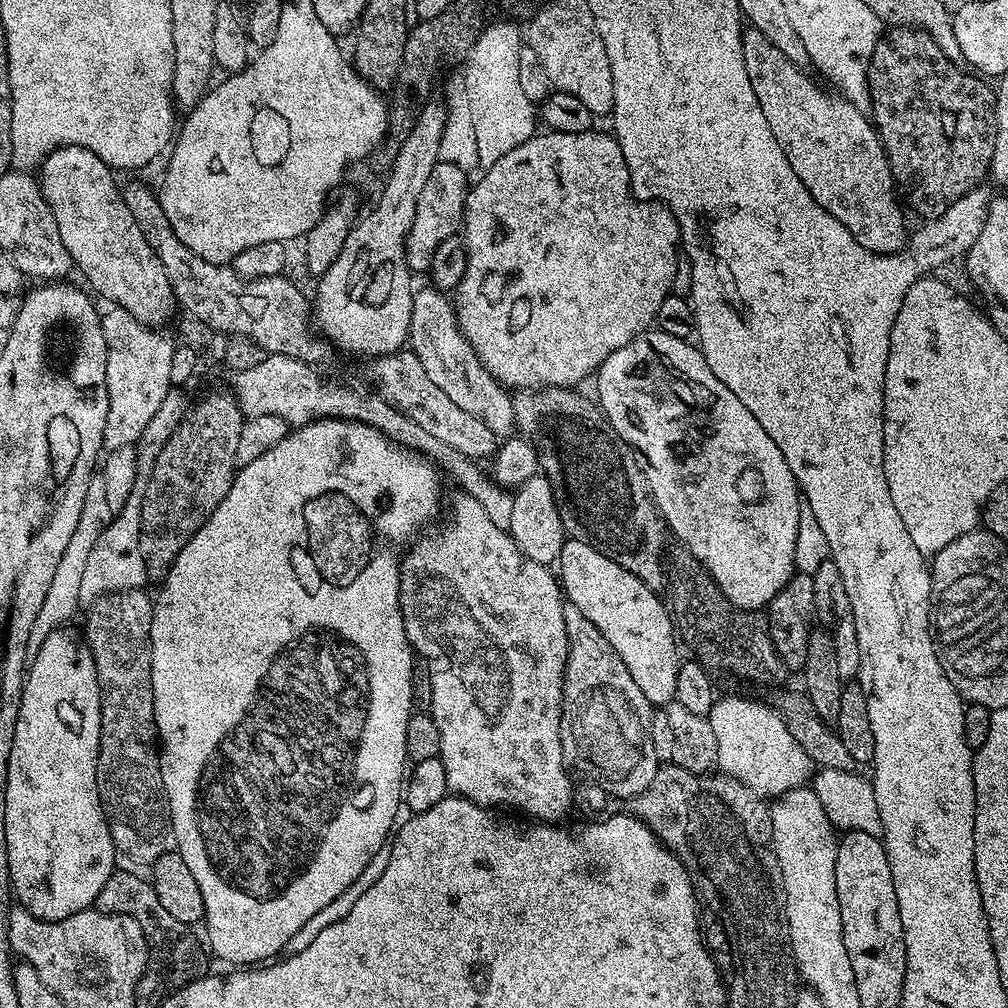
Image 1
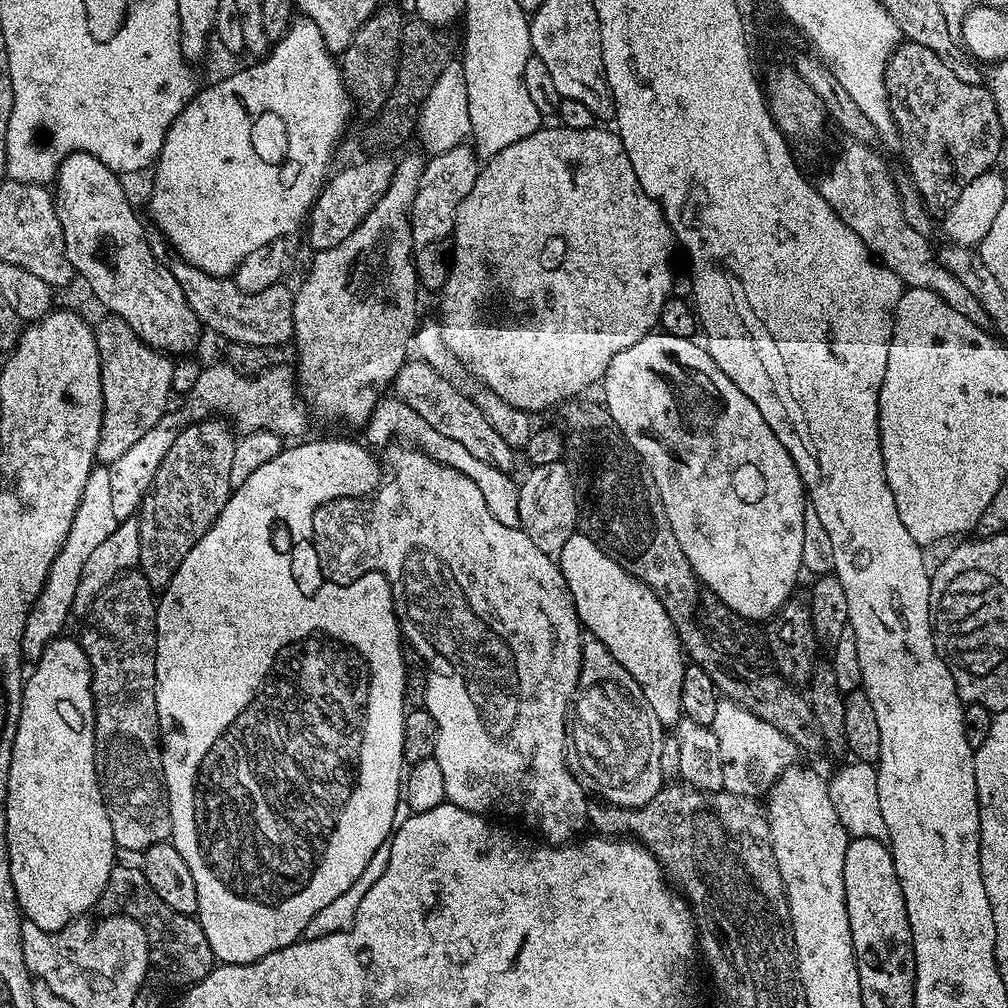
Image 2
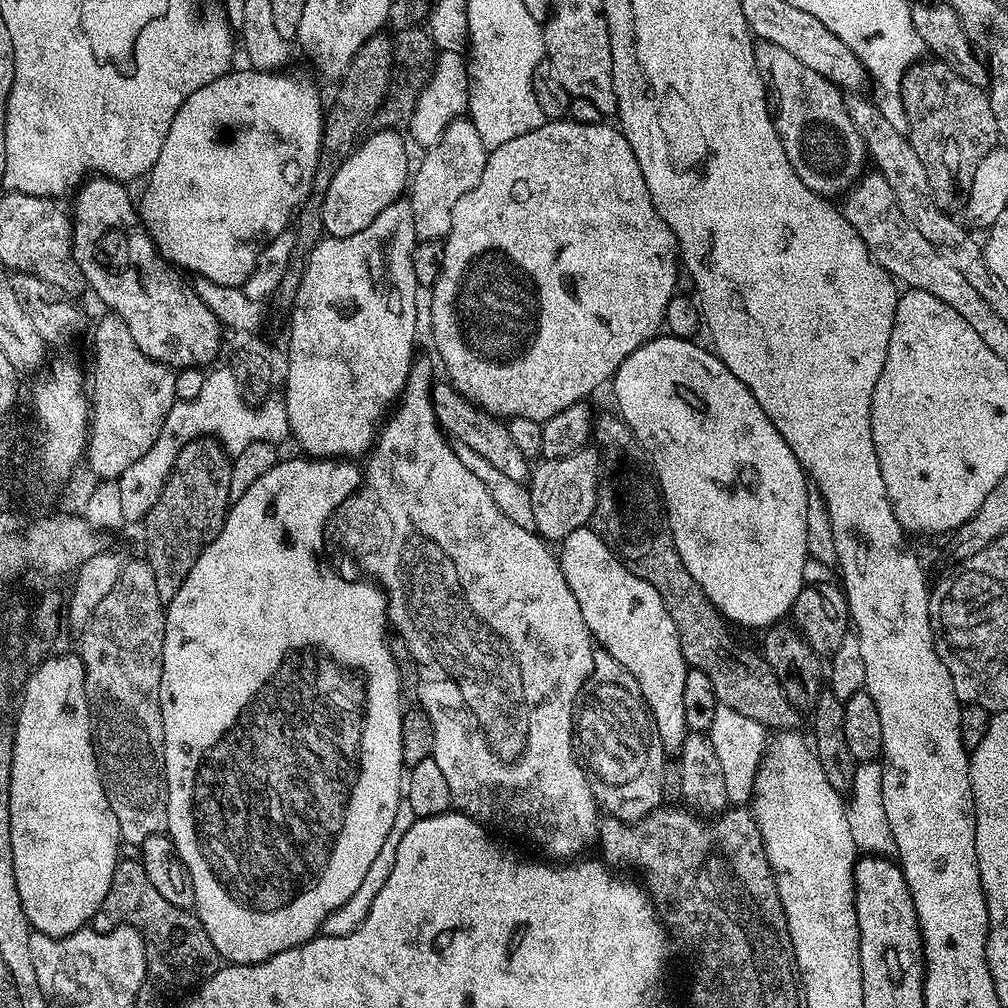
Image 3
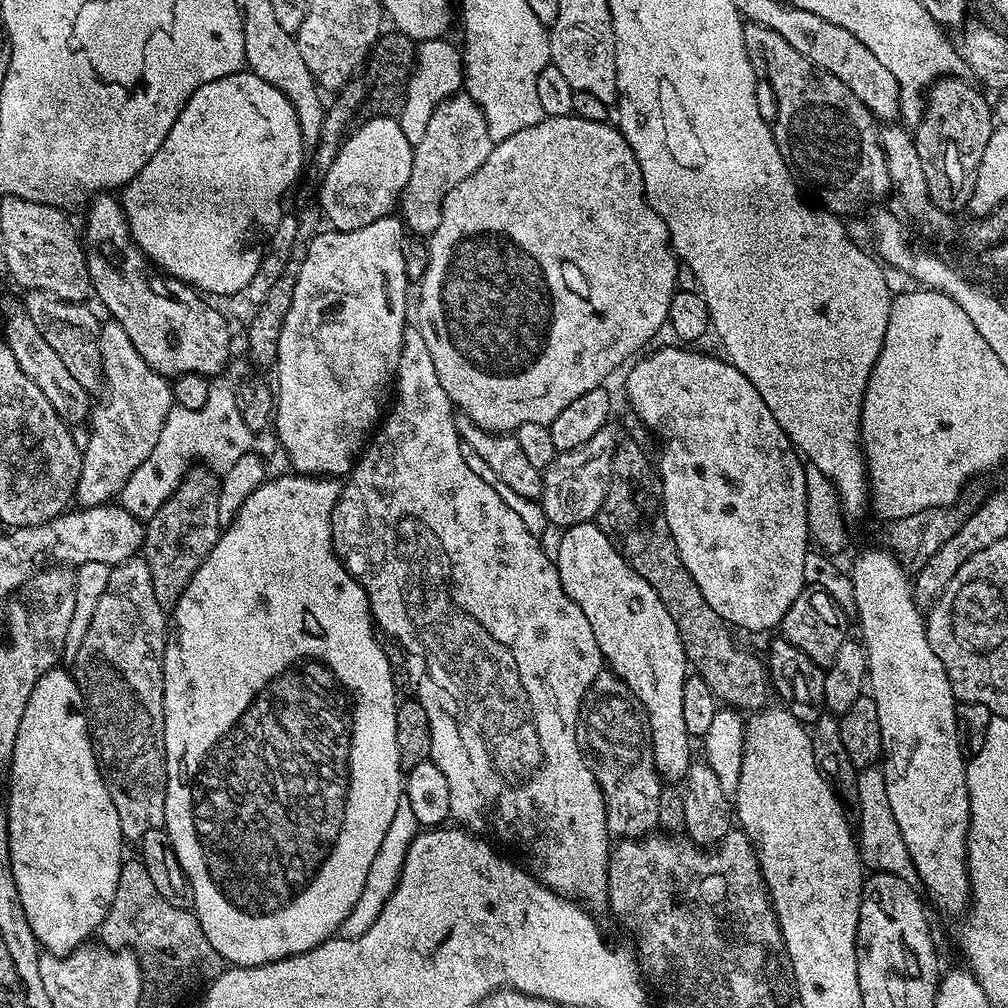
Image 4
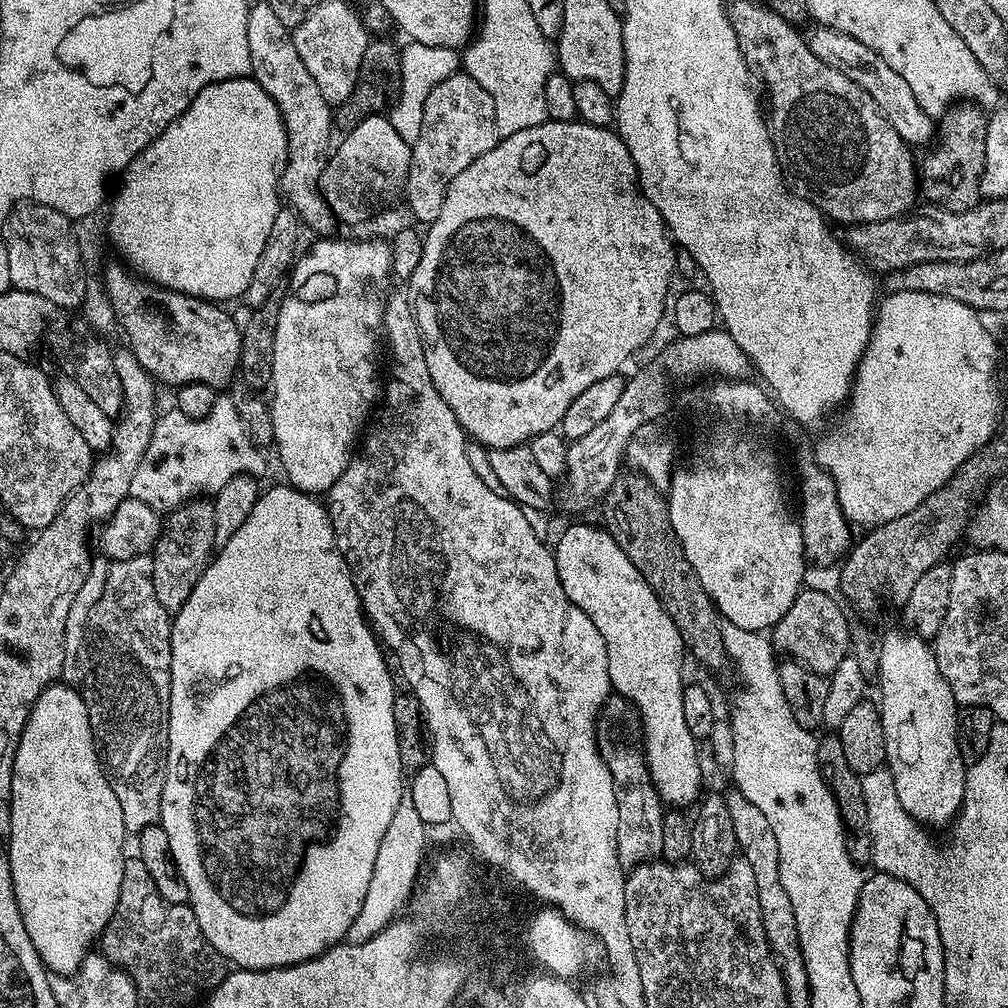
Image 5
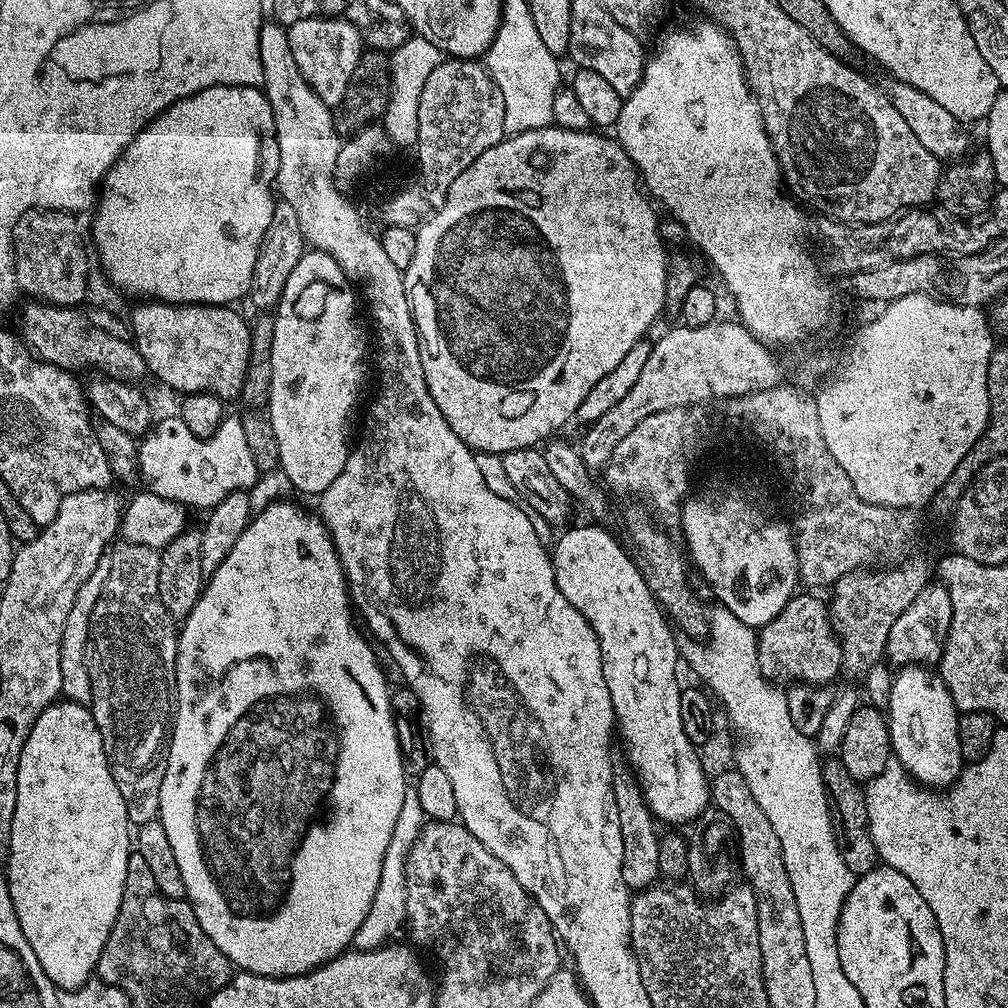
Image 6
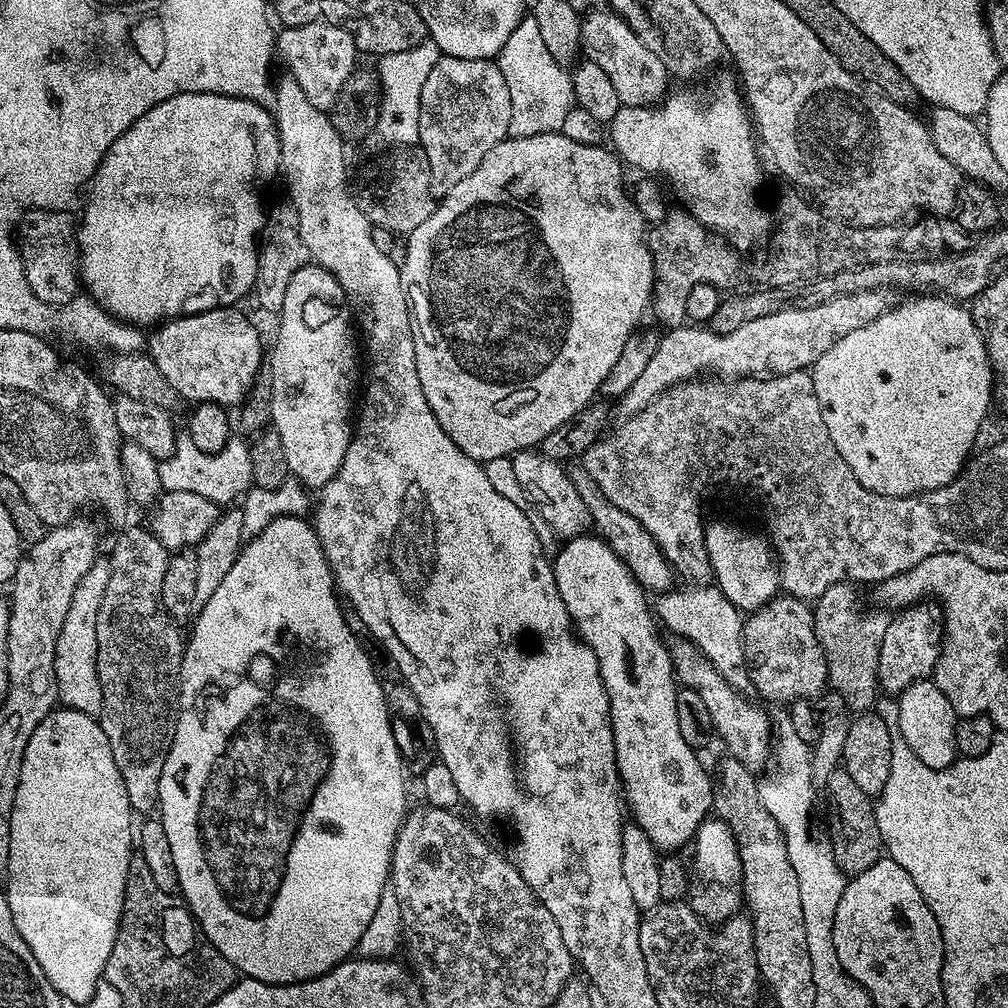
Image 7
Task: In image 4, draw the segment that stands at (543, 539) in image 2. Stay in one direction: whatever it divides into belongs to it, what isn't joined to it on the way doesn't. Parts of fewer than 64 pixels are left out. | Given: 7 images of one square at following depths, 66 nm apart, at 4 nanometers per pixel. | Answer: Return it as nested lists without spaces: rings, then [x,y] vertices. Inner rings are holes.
[[[605,426],[588,442],[576,449],[557,454],[547,468],[543,469],[538,503],[544,511],[547,523],[553,529],[556,527],[557,530],[563,530],[595,521],[612,477],[617,443],[618,436],[611,432],[611,427]]]

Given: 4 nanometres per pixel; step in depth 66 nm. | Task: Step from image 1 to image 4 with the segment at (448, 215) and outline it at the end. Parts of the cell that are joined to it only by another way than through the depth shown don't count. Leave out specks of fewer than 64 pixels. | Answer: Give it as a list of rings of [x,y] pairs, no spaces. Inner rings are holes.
[[[466,94],[449,96],[430,114],[426,135],[413,150],[413,170],[410,180],[400,196],[398,212],[407,231],[420,238],[427,238],[442,222],[444,199],[458,182],[470,178],[486,162],[492,152],[494,141],[484,125],[484,115]]]

